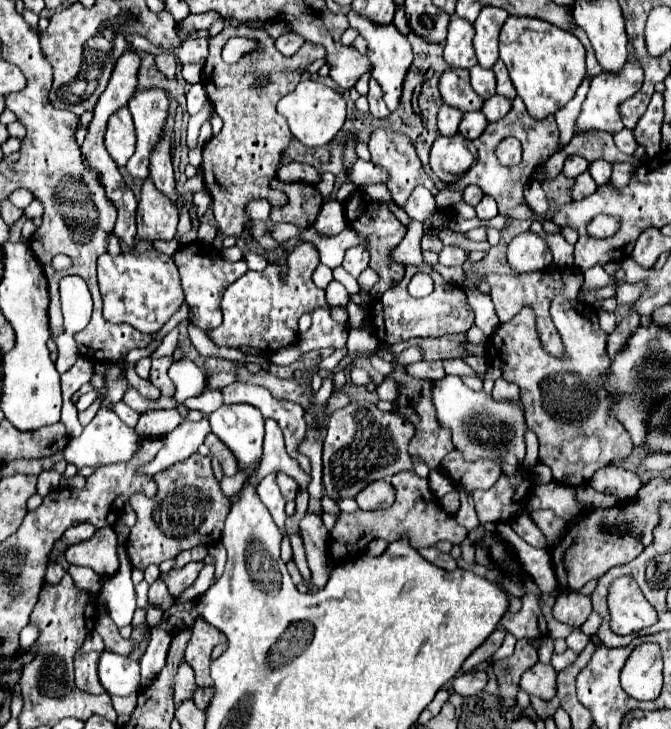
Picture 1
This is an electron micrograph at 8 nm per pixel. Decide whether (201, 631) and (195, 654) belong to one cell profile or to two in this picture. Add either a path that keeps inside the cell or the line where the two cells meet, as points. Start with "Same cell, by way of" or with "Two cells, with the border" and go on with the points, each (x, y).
Same cell, by way of (199, 643)

